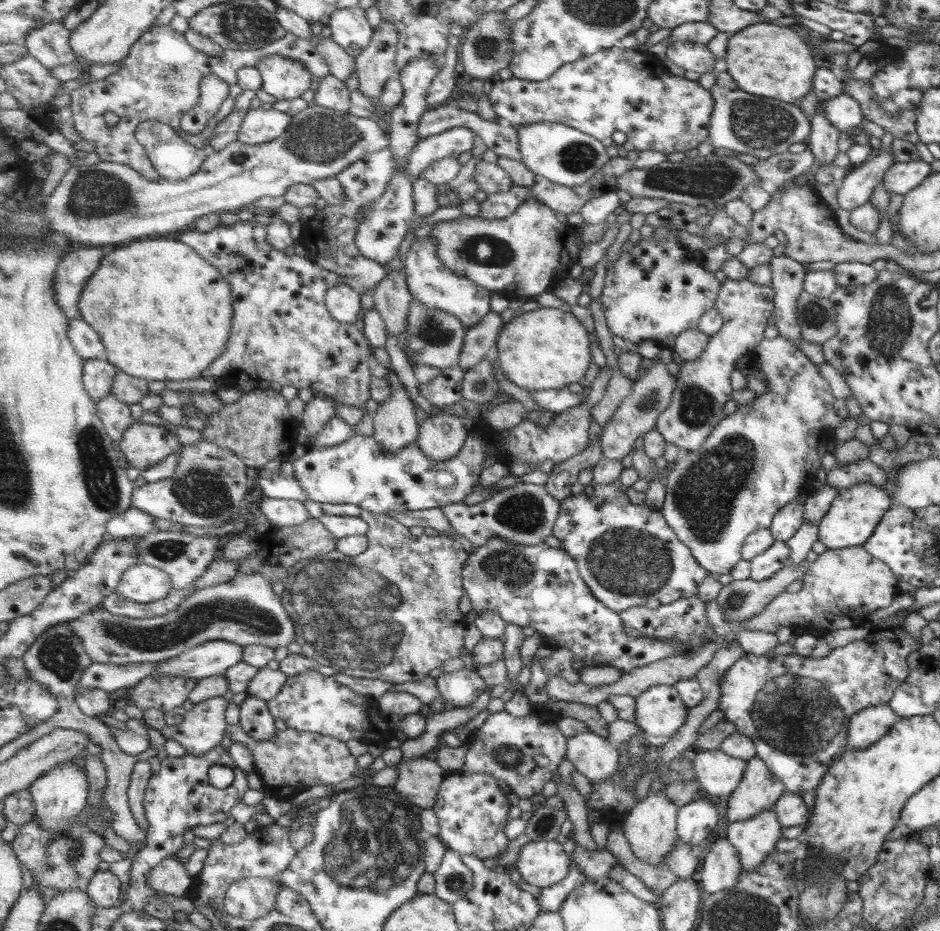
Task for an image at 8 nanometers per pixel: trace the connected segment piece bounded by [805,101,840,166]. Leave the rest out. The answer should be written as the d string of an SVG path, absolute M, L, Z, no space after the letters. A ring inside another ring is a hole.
M823 101L818 102L815 106L815 114L808 120L810 131L805 141L811 154L819 160L820 166L832 166L837 154L837 137L840 134L823 116L822 103Z

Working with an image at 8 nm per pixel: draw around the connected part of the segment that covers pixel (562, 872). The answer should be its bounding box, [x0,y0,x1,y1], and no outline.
[514,840,572,888]

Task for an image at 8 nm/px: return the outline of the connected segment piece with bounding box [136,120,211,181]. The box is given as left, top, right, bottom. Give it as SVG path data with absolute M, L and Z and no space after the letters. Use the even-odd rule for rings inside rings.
M157 120L142 123L136 137L145 145L161 176L173 181L197 174L211 153L210 149L197 148L171 125Z

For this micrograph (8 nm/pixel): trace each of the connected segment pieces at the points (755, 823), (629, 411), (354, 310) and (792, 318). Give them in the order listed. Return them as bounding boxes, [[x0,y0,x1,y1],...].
[[725,808,782,870],[602,361,677,461],[326,282,364,322],[767,256,824,364]]

